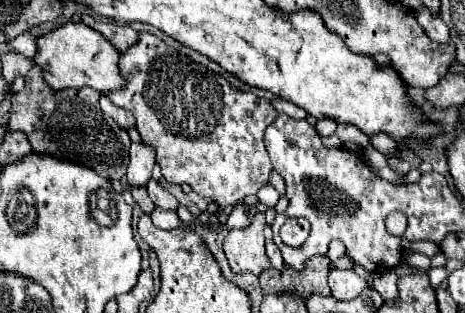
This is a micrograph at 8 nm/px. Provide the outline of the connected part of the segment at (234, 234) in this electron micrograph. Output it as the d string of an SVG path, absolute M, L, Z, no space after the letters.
M258 212L248 228L232 228L224 238L224 254L234 272L250 270L260 274L264 268L270 268L266 250L264 250L264 214Z

